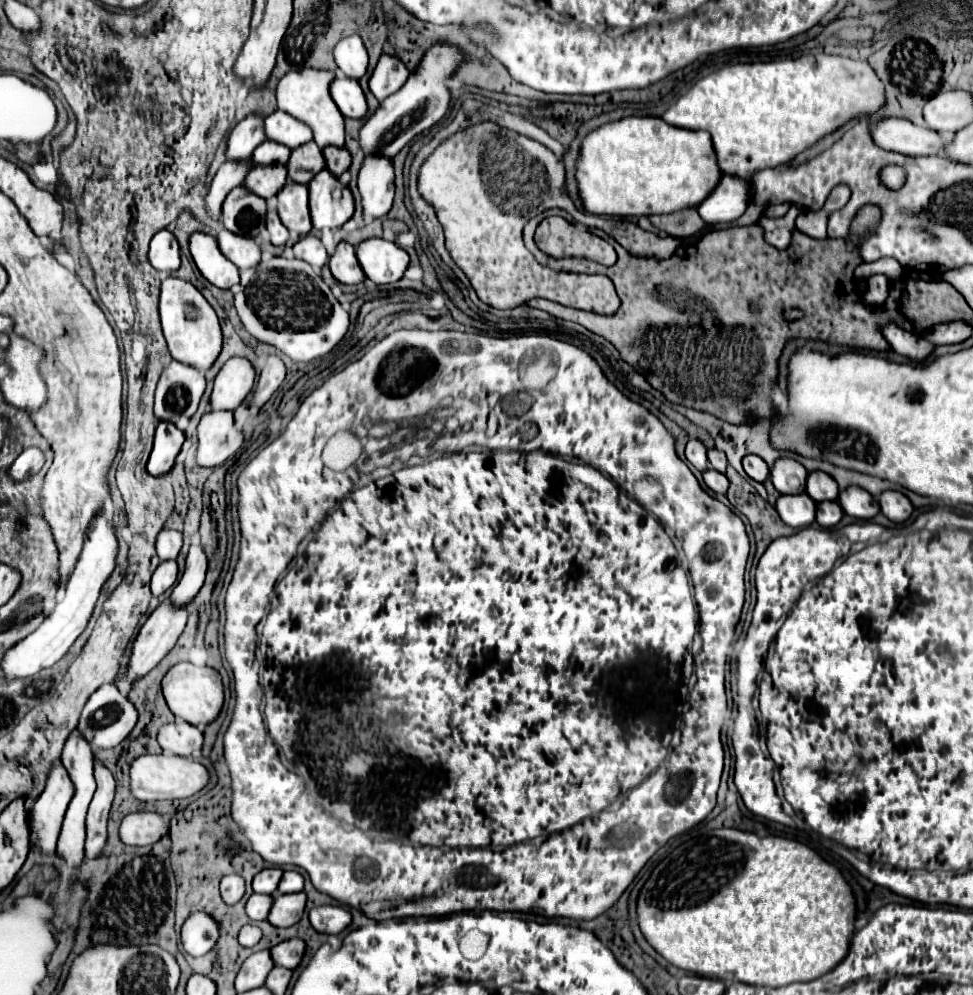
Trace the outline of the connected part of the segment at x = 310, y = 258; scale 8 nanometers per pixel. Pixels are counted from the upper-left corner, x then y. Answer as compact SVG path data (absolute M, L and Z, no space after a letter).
M304 236L300 242L294 244L294 256L300 260L306 260L314 268L322 268L328 262L328 254L320 238L316 236Z

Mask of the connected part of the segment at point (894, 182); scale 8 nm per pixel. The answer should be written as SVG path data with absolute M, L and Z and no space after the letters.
M888 164L880 172L880 180L882 180L882 184L886 184L886 188L902 188L902 184L906 184L906 172L904 172L904 168Z

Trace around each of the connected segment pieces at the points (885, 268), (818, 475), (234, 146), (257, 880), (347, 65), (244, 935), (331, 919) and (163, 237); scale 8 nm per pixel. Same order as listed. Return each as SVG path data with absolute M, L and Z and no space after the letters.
M882 258L882 260L876 260L876 262L870 262L870 264L862 264L866 272L874 272L874 274L886 274L890 282L898 280L902 276L902 266L898 264L898 260L894 258Z
M810 472L808 474L808 482L806 482L806 494L816 500L836 500L838 498L838 484L832 476L828 476L826 472Z
M256 112L246 116L242 122L238 122L230 136L228 136L228 150L226 156L232 160L248 160L258 144L266 140L266 134L262 132L264 118Z
M272 868L272 870L262 870L254 876L252 888L258 894L274 894L274 890L278 888L278 882L282 878L282 870L280 868Z
M348 36L340 40L334 48L334 58L340 72L348 78L360 80L368 68L368 52L360 40L360 36Z
M246 924L246 926L240 930L238 940L240 940L242 946L252 948L252 946L256 946L256 944L262 940L262 930L260 930L258 926L254 926L254 924Z
M318 906L310 910L310 922L316 932L340 934L352 922L352 916L342 906Z
M160 230L152 242L148 252L150 264L162 272L174 272L180 268L180 246L176 236L170 230Z

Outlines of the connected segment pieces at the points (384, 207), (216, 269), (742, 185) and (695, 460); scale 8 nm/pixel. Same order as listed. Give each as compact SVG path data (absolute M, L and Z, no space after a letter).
M366 156L358 174L364 220L384 216L394 200L394 164L386 156Z
M194 232L190 236L190 254L202 272L202 276L212 282L218 288L232 288L238 284L238 268L222 256L218 242L214 236L204 234L204 232Z
M724 174L716 190L698 206L698 212L706 224L728 224L744 214L748 200L748 184L738 176Z
M690 440L686 444L686 458L688 462L692 462L698 470L706 470L708 468L708 458L706 458L706 446L700 440Z

